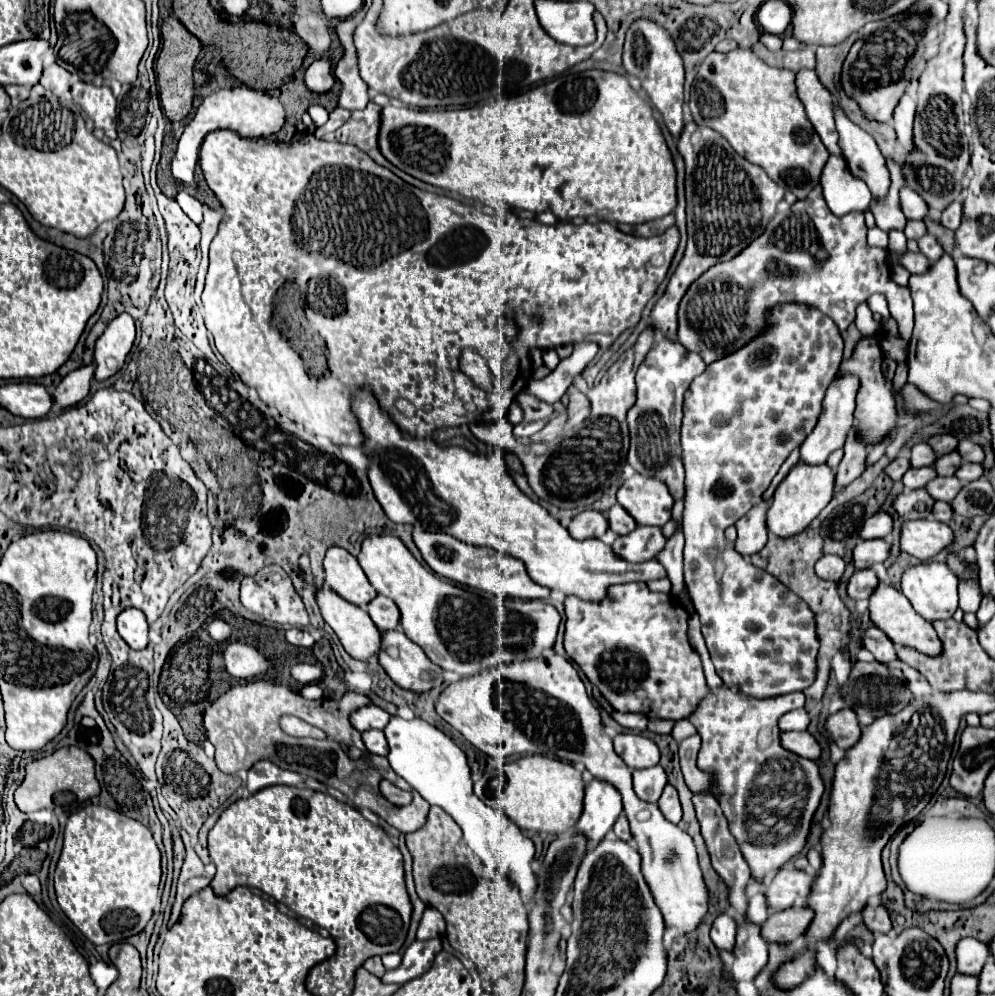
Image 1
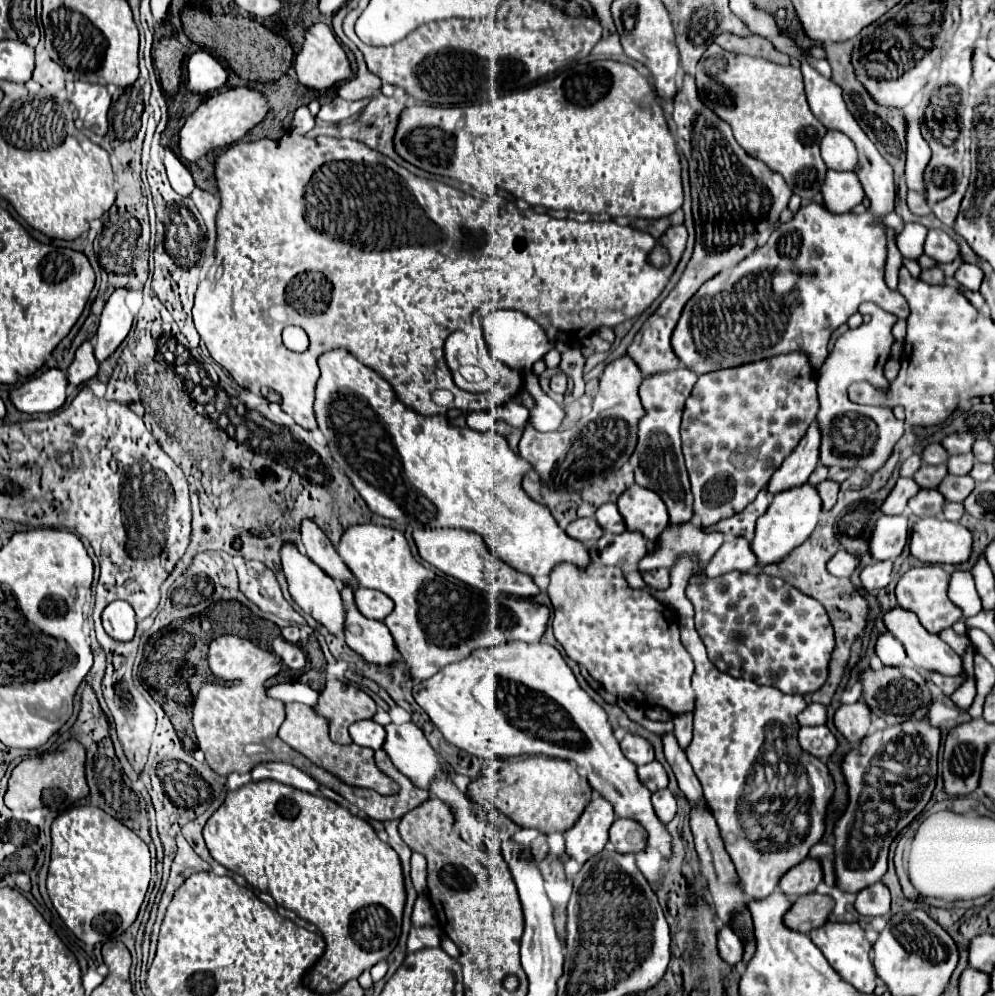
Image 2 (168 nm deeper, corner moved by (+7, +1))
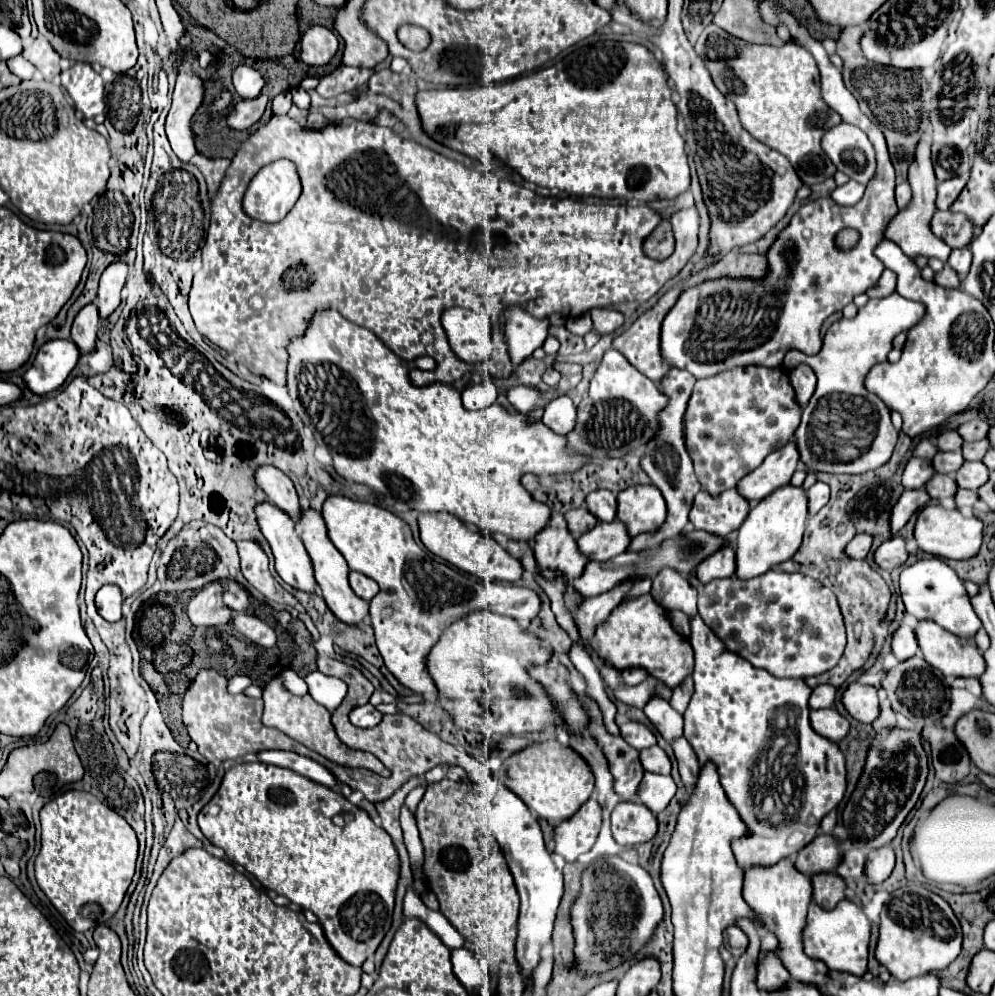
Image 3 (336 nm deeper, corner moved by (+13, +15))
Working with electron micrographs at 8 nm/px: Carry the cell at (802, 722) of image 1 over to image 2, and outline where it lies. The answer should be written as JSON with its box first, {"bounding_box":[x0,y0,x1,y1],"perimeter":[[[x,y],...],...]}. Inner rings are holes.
{"bounding_box":[799,703,827,725],"perimeter":[[[811,703],[799,715],[799,725],[825,725],[827,723],[827,707],[821,703]]]}

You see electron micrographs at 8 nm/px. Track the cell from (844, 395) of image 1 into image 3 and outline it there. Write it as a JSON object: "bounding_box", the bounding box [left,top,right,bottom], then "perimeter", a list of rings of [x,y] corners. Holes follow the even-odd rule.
{"bounding_box":[737,441,799,503],"perimeter":[[[791,441],[783,449],[777,449],[775,453],[767,455],[767,459],[751,475],[739,481],[737,489],[751,503],[759,503],[763,497],[791,481],[797,463],[799,451],[795,449],[795,441]]]}

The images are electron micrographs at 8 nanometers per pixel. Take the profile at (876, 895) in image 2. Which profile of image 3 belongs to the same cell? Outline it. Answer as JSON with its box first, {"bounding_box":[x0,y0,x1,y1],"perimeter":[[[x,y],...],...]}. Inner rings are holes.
{"bounding_box":[865,845,895,885],"perimeter":[[[889,845],[883,849],[873,849],[867,855],[865,863],[865,879],[869,885],[881,885],[893,871],[895,865],[895,853]]]}

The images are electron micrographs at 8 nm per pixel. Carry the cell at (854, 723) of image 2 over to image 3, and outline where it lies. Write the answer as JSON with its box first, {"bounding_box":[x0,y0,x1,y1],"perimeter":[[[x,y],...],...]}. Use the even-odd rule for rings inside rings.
{"bounding_box":[841,683,879,723],"perimeter":[[[851,683],[841,697],[847,713],[859,723],[871,723],[879,713],[879,697],[877,689],[861,683]]]}

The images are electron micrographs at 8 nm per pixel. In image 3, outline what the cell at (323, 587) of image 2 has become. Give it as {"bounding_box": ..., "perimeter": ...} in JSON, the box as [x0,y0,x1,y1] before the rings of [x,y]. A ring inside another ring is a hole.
{"bounding_box":[255,503,317,595],"perimeter":[[[261,503],[261,505],[255,507],[255,511],[257,511],[259,527],[261,527],[265,539],[271,545],[271,551],[273,551],[273,557],[275,557],[275,569],[277,569],[279,577],[287,585],[291,585],[293,589],[315,595],[317,593],[317,581],[315,581],[315,571],[313,571],[313,565],[311,565],[311,557],[307,557],[307,549],[305,549],[305,545],[303,545],[303,541],[297,533],[293,519],[271,503]]]}

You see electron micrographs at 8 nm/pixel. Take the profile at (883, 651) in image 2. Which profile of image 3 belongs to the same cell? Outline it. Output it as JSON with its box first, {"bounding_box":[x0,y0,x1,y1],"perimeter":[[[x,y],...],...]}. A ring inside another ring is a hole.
{"bounding_box":[891,623,919,661],"perimeter":[[[903,623],[891,637],[891,651],[893,655],[899,659],[899,661],[905,661],[909,657],[913,657],[919,647],[917,647],[917,641],[915,641],[915,633],[911,629],[911,625]]]}

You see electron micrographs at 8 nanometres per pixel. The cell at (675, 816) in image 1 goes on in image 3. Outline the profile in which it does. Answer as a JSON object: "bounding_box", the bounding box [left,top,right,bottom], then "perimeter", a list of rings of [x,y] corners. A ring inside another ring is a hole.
{"bounding_box":[637,773,675,811],"perimeter":[[[645,773],[637,797],[639,803],[649,807],[651,811],[663,811],[669,801],[675,795],[675,781],[669,775],[655,775],[655,773]]]}

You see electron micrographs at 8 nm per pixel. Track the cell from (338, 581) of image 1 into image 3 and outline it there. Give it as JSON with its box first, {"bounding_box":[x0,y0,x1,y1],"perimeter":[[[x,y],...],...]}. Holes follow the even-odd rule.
{"bounding_box":[255,465,303,521],"perimeter":[[[263,465],[257,469],[255,479],[257,485],[267,493],[269,503],[283,509],[293,521],[299,521],[299,517],[303,515],[303,505],[295,491],[293,481],[285,473],[281,473],[271,465]]]}

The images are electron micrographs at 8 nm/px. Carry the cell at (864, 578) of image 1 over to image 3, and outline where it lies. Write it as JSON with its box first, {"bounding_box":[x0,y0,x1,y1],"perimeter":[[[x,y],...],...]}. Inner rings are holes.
{"bounding_box":[873,537,907,571],"perimeter":[[[891,537],[889,541],[885,541],[883,545],[877,547],[877,551],[873,553],[873,561],[885,569],[891,571],[899,565],[903,565],[907,561],[907,549],[905,549],[905,539],[903,537]]]}

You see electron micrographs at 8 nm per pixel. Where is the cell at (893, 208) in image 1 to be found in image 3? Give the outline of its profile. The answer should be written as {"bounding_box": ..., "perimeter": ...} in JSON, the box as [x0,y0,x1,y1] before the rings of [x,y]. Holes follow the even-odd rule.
{"bounding_box":[867,269,895,297],"perimeter":[[[885,269],[883,275],[881,275],[881,279],[879,279],[879,283],[877,283],[877,287],[869,289],[867,295],[869,297],[885,297],[885,295],[889,295],[893,291],[895,291],[895,273],[891,273],[889,269]]]}

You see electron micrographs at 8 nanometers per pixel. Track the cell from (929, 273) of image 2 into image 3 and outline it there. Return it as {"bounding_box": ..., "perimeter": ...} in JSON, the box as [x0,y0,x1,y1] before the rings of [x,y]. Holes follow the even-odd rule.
{"bounding_box":[933,265,959,287],"perimeter":[[[945,265],[941,271],[937,271],[933,281],[935,281],[935,283],[939,283],[941,287],[959,287],[957,273],[955,273],[955,271],[953,271],[949,265]]]}

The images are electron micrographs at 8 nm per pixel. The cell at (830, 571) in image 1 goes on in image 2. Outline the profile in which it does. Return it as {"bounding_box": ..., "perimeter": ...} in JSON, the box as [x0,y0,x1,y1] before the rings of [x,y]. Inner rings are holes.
{"bounding_box":[827,549,859,577],"perimeter":[[[841,549],[841,551],[837,551],[837,555],[829,561],[827,569],[829,569],[829,573],[835,575],[835,577],[851,577],[853,571],[857,569],[857,565],[859,565],[859,557],[853,555],[853,553],[849,553],[849,551],[845,551],[845,549]]]}

